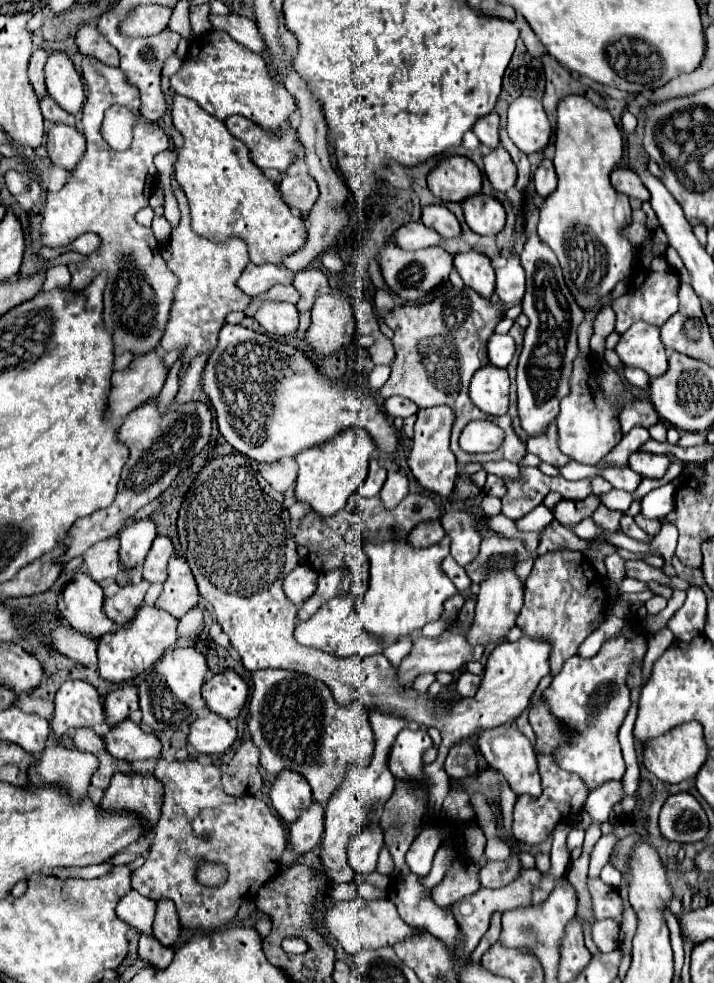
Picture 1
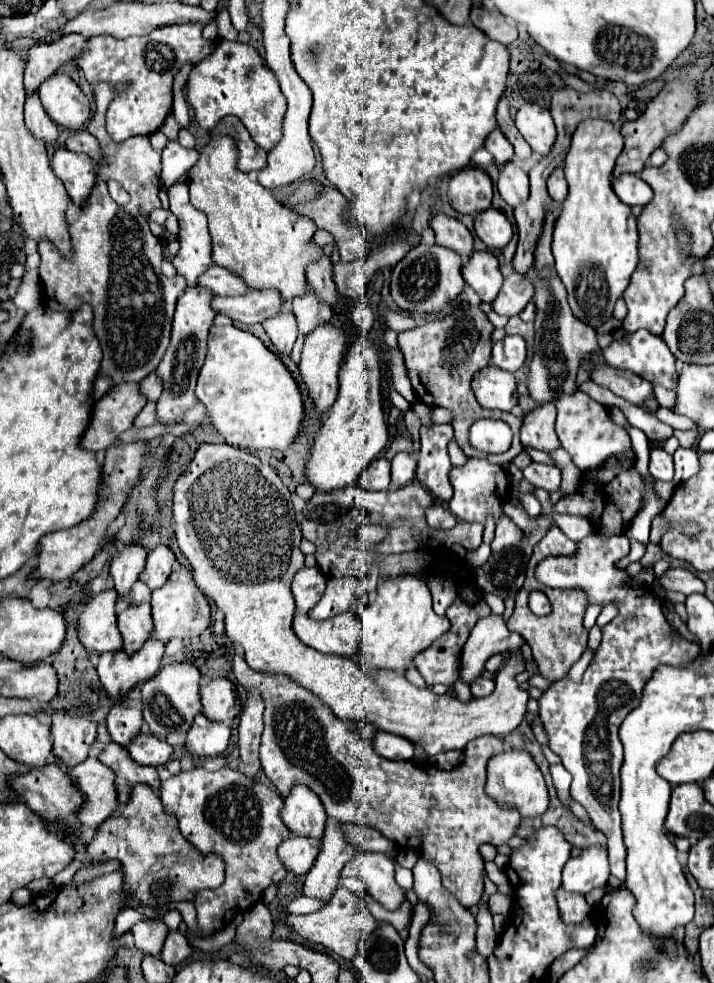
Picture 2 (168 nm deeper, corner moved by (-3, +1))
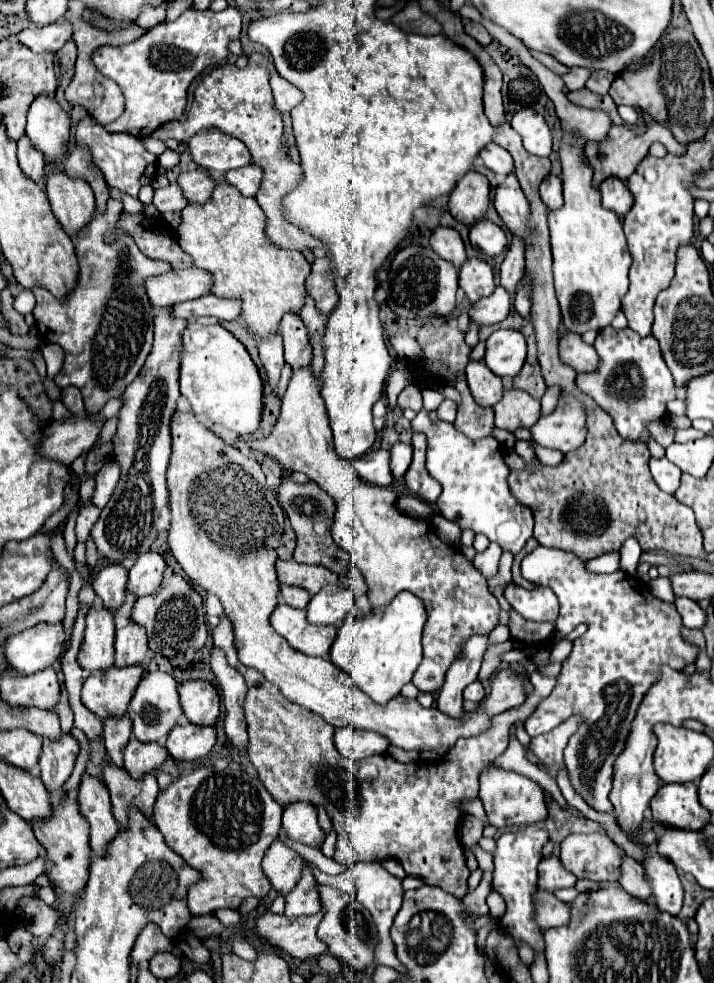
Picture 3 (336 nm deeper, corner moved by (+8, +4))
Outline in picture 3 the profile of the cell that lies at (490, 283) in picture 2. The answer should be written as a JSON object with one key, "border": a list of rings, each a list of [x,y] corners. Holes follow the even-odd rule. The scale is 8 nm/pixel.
{"border":[[[468,259],[460,269],[460,287],[472,303],[492,295],[496,289],[492,267],[480,259]]]}

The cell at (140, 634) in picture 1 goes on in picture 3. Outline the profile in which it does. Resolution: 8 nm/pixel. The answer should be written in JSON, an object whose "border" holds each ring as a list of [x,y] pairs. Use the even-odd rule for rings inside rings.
{"border":[[[142,667],[94,671],[84,683],[82,703],[102,721],[126,715],[128,703],[142,679]]]}

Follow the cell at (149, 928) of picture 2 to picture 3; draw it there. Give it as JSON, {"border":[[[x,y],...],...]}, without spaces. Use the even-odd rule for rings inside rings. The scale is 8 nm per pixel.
{"border":[[[150,923],[148,927],[144,927],[144,931],[140,933],[134,949],[132,949],[132,959],[134,961],[150,961],[152,955],[156,953],[164,953],[164,951],[172,951],[172,943],[170,939],[166,939],[160,931],[158,925]]]}

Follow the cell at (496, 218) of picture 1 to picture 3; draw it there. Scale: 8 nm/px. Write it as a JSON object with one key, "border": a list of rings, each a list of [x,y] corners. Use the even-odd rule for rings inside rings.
{"border":[[[480,219],[470,229],[470,243],[476,251],[482,251],[486,257],[496,257],[506,247],[506,235],[496,223]]]}

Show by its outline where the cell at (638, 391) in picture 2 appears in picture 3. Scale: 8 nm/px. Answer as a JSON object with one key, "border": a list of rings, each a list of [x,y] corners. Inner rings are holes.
{"border":[[[564,333],[560,337],[560,359],[578,373],[594,371],[598,367],[598,355],[594,347],[584,343],[578,333]]]}

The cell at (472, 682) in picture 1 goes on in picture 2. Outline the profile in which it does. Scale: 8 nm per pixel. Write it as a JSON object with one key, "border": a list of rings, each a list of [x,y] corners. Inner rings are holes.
{"border":[[[479,676],[479,678],[475,678],[475,680],[471,682],[471,694],[473,694],[475,698],[491,694],[493,688],[495,688],[495,682],[493,682],[491,678],[485,678],[485,676]]]}

